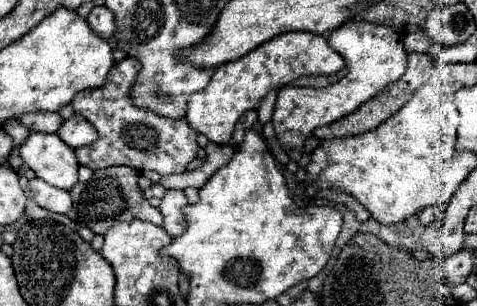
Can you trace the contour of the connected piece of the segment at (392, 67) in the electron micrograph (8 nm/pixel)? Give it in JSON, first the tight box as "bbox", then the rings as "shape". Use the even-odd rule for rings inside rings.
{"bbox":[273,22,407,154],"shape":[[[347,22],[327,34],[333,50],[347,60],[347,76],[329,88],[281,88],[277,108],[273,114],[275,136],[287,154],[295,154],[303,148],[305,140],[315,128],[337,122],[339,118],[355,112],[363,102],[377,96],[385,86],[401,78],[407,68],[407,52],[395,34],[387,26],[371,26],[369,22]]]}

